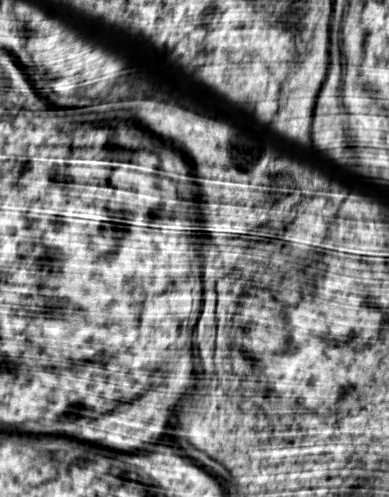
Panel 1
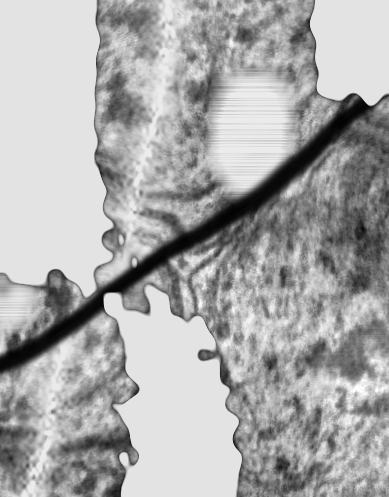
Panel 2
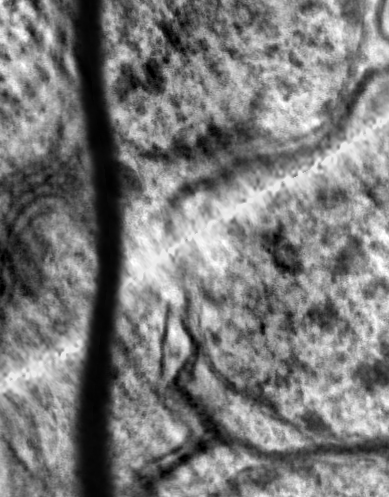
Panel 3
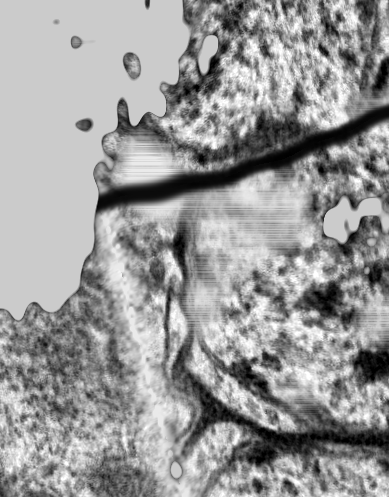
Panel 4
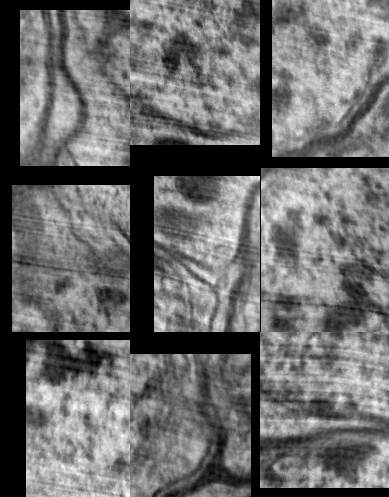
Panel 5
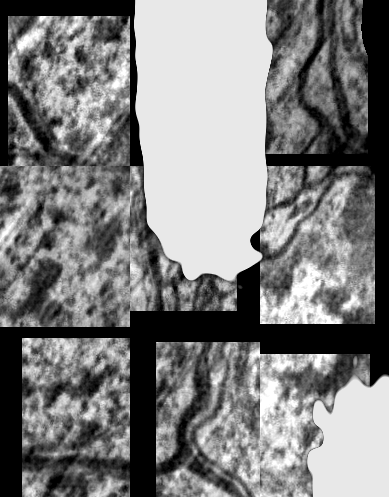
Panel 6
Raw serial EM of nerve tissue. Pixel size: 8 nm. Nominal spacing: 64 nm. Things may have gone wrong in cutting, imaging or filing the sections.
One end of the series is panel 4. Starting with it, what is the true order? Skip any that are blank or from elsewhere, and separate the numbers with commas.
4, 3, 1, 6, 5, 2

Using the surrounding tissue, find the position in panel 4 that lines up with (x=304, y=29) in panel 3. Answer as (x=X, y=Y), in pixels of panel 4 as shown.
(x=328, y=16)

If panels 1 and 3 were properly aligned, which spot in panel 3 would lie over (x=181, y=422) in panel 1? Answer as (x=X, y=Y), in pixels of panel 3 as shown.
(x=202, y=422)

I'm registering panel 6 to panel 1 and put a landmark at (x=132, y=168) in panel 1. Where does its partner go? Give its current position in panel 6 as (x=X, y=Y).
(x=119, y=195)

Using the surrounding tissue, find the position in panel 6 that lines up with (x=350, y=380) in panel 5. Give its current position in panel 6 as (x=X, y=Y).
(x=66, y=406)

